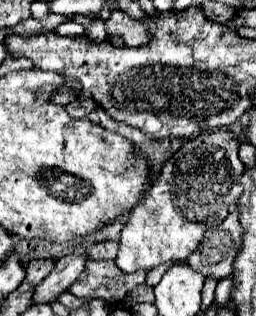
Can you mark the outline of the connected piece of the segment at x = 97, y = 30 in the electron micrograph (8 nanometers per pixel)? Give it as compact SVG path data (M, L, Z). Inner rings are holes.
M102 18L92 20L92 22L86 26L86 34L84 34L84 36L86 36L86 38L90 38L90 40L96 40L96 44L98 44L100 40L106 40L104 20L102 20Z

